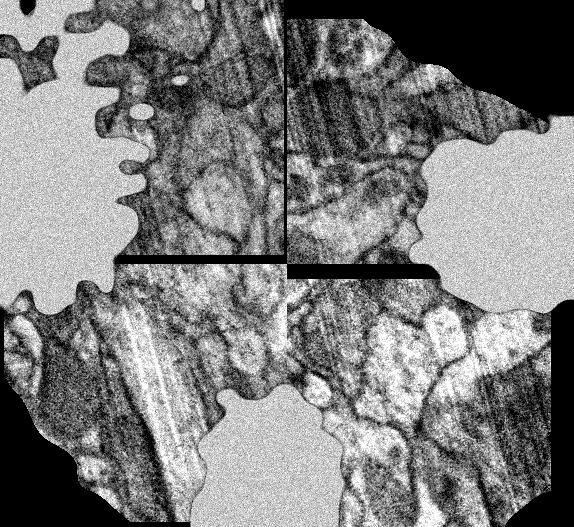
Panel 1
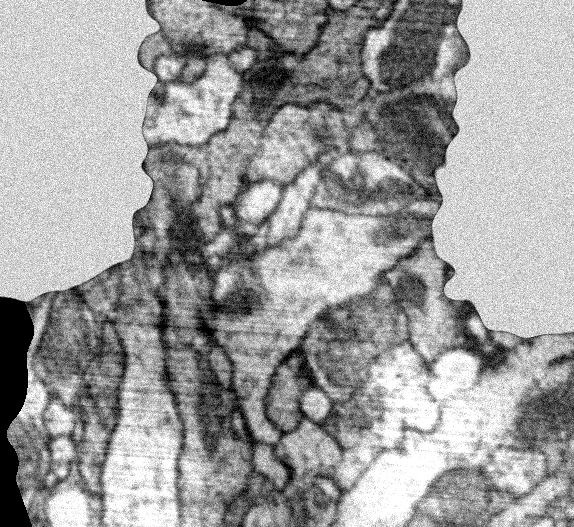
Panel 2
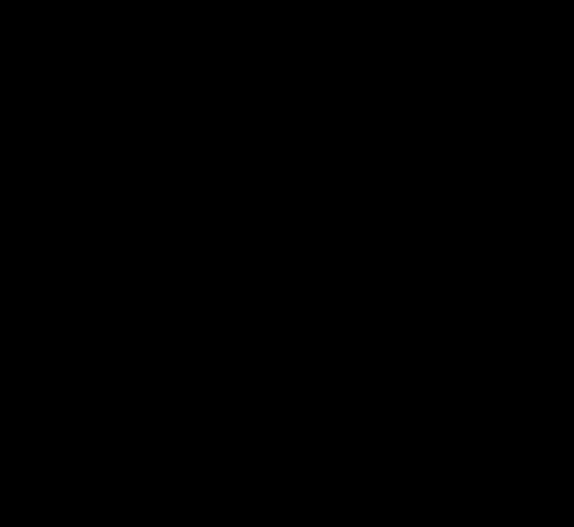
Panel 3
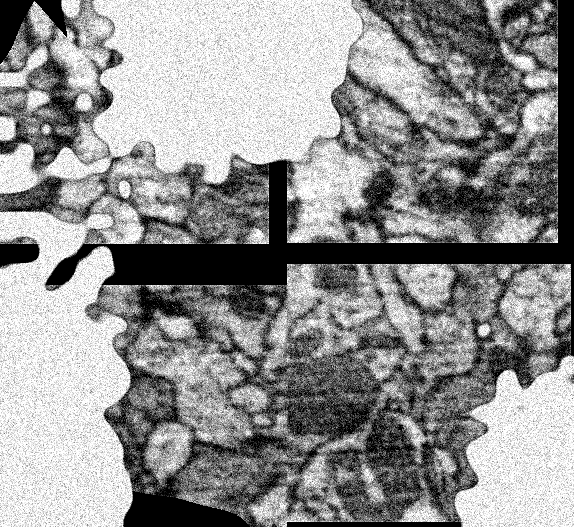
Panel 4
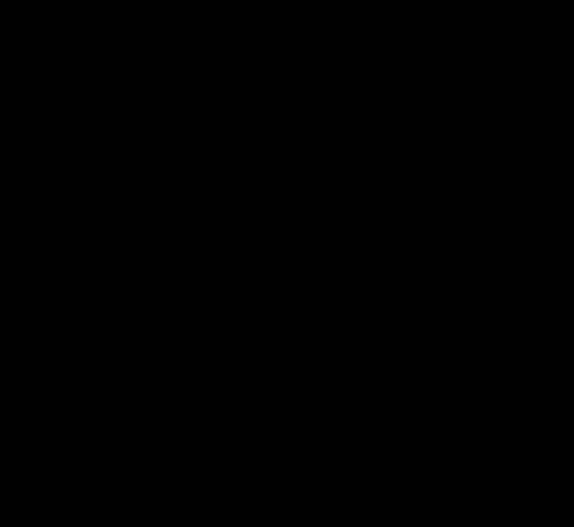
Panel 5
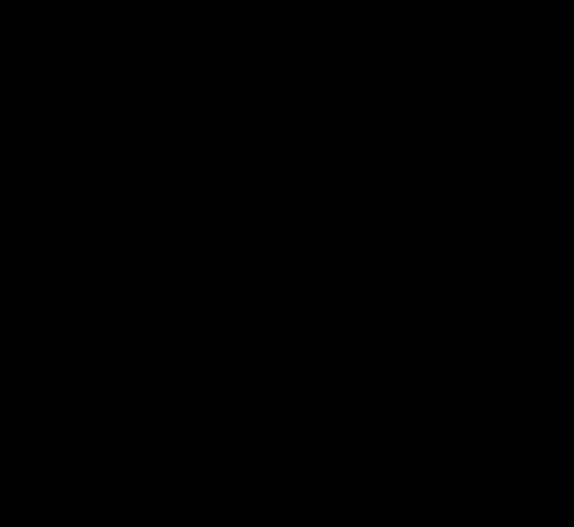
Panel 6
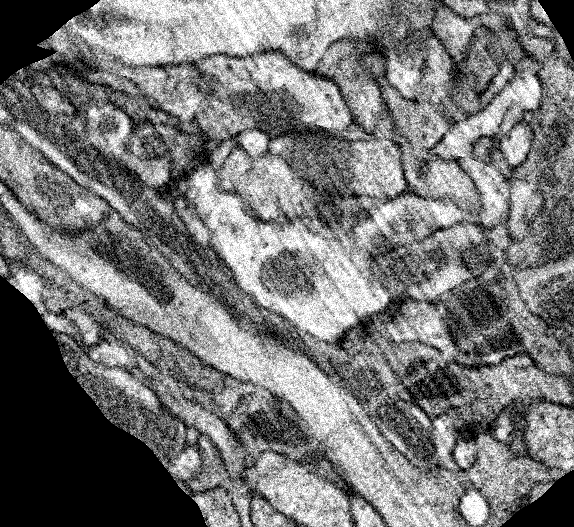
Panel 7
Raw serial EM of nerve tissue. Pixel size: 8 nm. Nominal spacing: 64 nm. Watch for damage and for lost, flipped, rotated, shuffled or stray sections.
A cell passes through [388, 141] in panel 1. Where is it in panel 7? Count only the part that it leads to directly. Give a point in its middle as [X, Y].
[515, 144]

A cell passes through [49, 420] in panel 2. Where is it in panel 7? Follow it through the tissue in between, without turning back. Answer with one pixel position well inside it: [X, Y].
[111, 353]

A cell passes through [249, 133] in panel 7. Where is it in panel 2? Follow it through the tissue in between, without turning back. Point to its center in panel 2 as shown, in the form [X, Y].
[315, 405]

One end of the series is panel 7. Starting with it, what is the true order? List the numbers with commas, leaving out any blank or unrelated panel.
7, 2, 4, 1

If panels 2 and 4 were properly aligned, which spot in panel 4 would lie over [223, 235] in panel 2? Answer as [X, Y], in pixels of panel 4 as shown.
[417, 210]

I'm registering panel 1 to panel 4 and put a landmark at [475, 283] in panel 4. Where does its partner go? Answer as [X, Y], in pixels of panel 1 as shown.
[172, 183]

